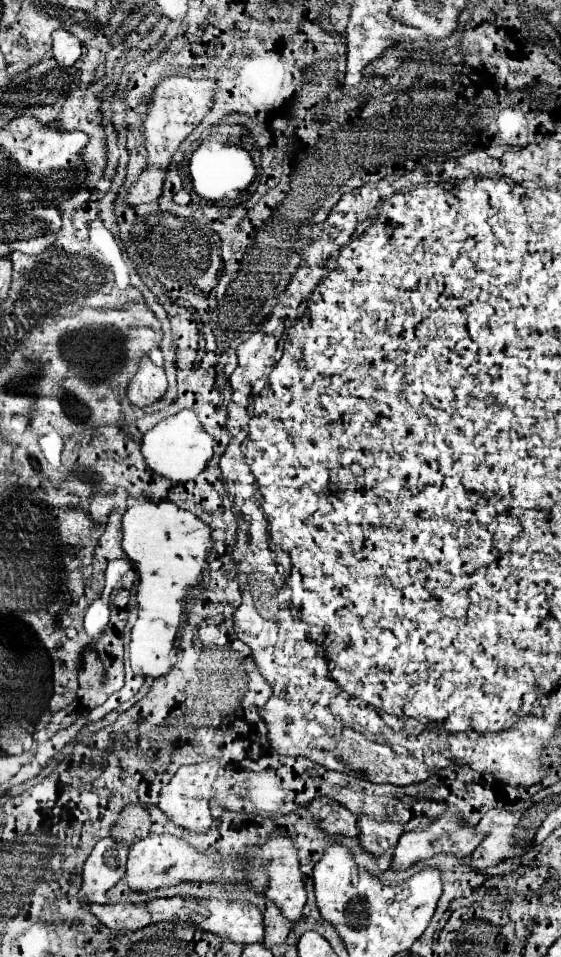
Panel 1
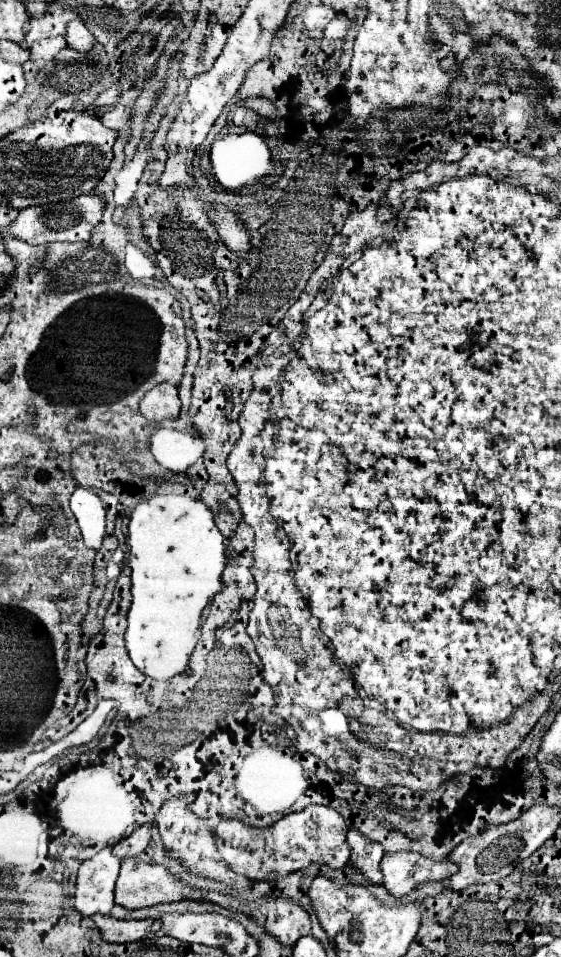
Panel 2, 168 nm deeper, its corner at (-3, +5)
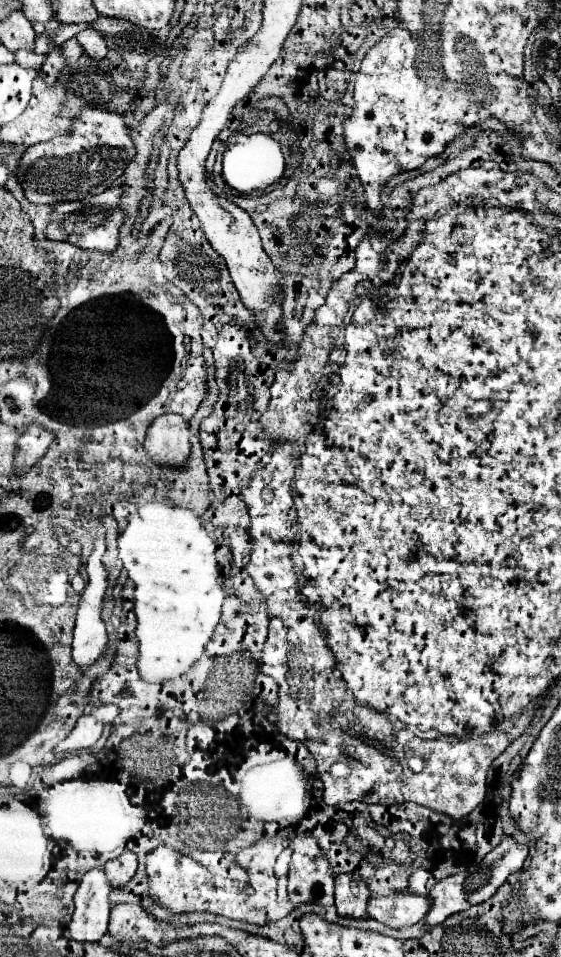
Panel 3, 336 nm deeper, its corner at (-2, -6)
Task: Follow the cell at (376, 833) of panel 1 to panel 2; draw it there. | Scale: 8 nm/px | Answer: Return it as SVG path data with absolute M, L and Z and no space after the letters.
M351 830L347 836L347 844L351 850L349 866L359 870L369 882L381 884L383 874L379 870L379 862L383 858L383 846L377 842L371 842L369 838L361 836L357 830Z

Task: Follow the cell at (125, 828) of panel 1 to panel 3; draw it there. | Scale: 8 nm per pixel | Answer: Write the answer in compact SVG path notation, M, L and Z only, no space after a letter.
M122 853L122 857L116 857L114 861L108 861L104 865L104 871L106 871L106 877L108 877L112 887L122 887L134 877L136 867L138 867L136 853Z

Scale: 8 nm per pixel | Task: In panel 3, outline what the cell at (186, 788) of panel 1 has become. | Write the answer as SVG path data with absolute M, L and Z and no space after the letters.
M160 843L154 851L148 853L146 873L150 879L150 885L148 885L150 895L174 913L210 911L210 913L232 917L232 919L246 919L246 921L258 923L258 925L266 923L266 913L262 909L258 911L254 907L254 903L250 901L252 889L248 883L214 875L204 865L196 863L192 857L188 857L172 847L166 847L164 843Z

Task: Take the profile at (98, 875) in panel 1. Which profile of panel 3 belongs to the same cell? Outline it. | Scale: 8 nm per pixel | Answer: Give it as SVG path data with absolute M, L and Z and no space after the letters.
M90 869L84 873L78 891L74 895L74 915L70 923L70 935L76 941L100 941L108 931L110 919L110 883L104 869Z

